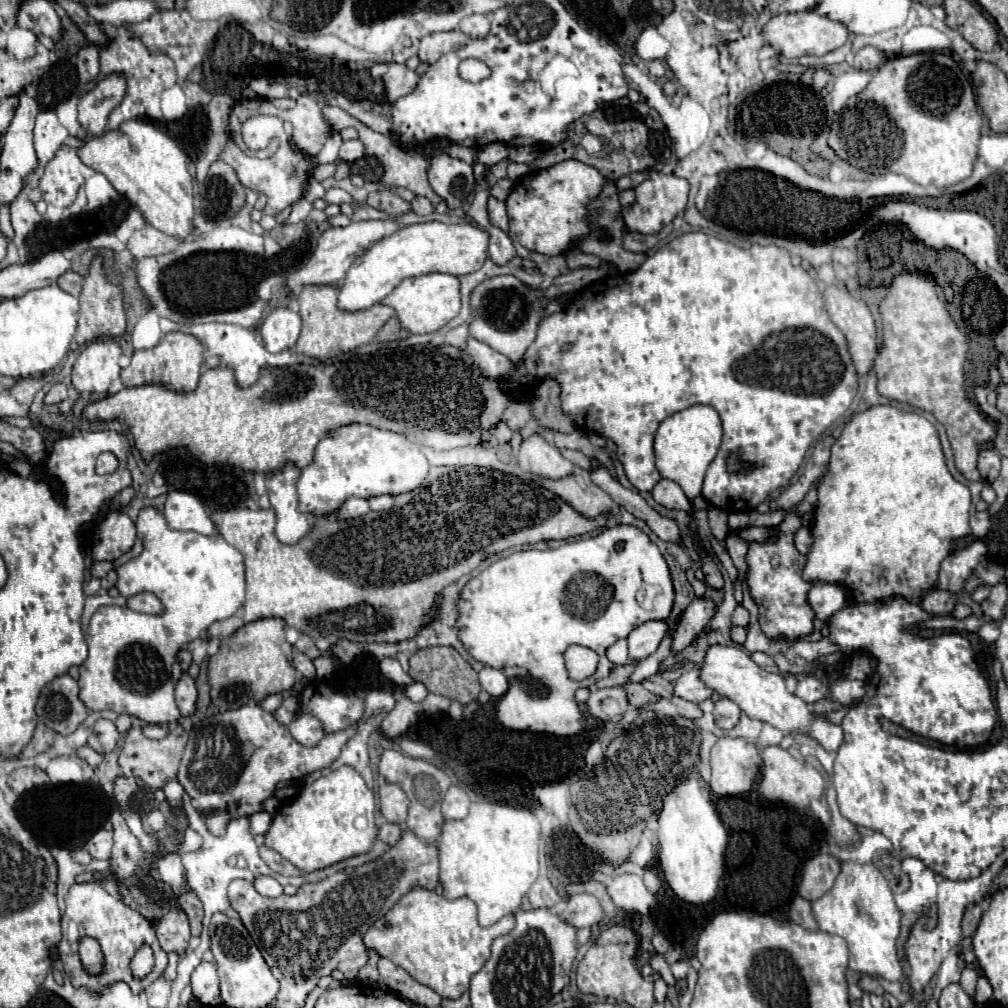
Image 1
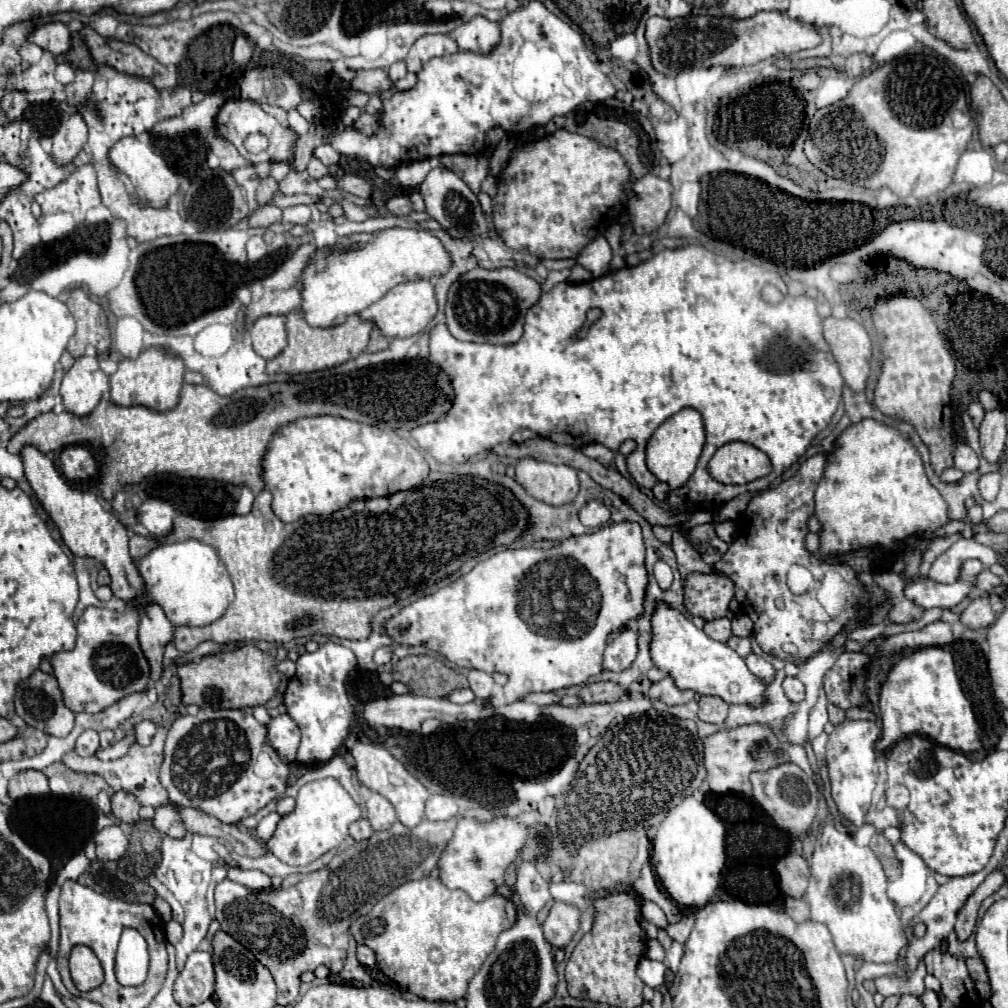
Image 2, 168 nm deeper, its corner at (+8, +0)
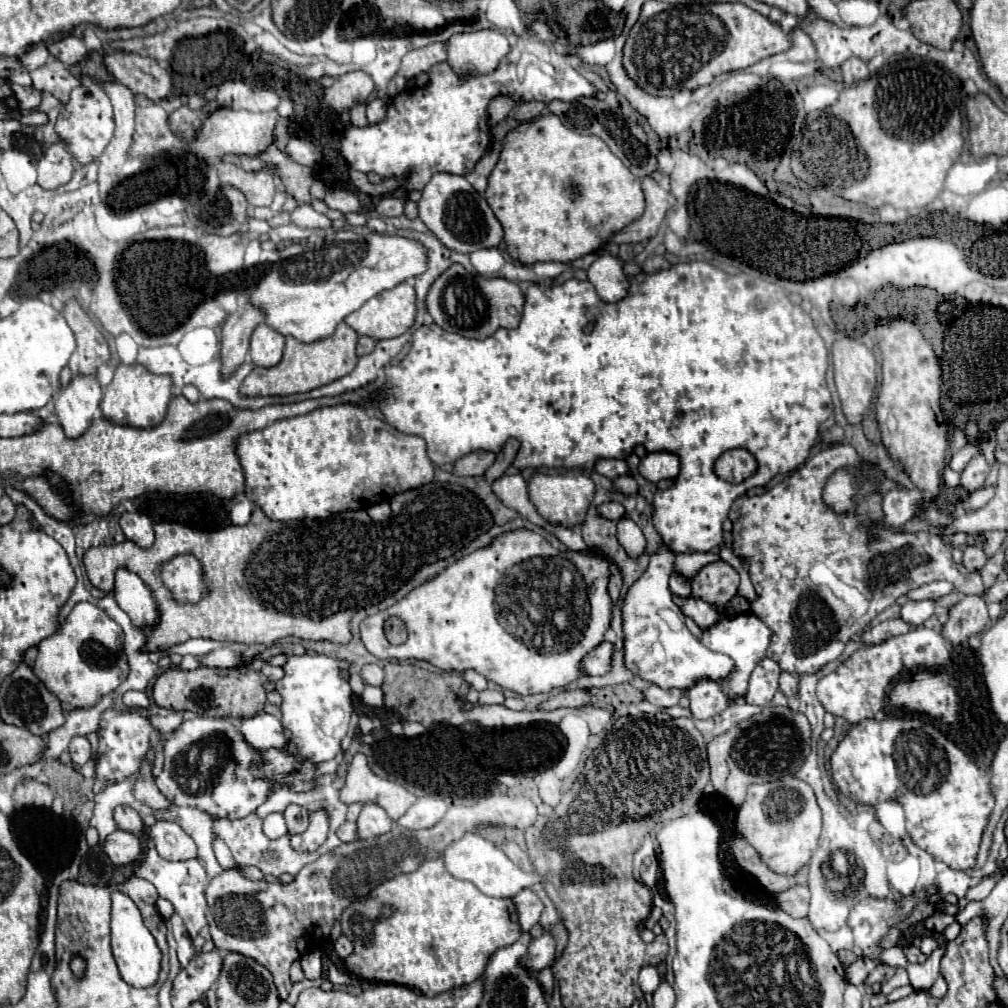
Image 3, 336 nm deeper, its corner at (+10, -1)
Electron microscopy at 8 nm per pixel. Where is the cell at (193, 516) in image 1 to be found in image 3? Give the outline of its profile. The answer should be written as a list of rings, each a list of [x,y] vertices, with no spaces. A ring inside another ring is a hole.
[[[122,513],[120,517],[122,533],[128,541],[134,541],[140,549],[148,549],[154,543],[152,521],[142,513]]]

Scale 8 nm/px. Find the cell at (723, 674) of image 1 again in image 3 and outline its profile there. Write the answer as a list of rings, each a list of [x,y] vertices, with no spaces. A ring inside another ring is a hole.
[[[660,545],[656,553],[650,555],[650,565],[644,571],[644,575],[628,589],[624,603],[622,603],[622,629],[624,629],[624,665],[628,671],[632,671],[634,675],[638,675],[640,679],[654,683],[662,689],[668,687],[678,687],[678,689],[688,689],[690,685],[694,685],[694,681],[698,677],[710,677],[714,681],[726,677],[726,673],[730,673],[730,669],[734,669],[734,663],[730,661],[730,657],[722,655],[722,653],[714,653],[710,649],[706,649],[700,639],[696,639],[688,627],[684,625],[684,615],[680,611],[680,607],[672,601],[670,589],[668,589],[668,579],[670,573],[674,569],[674,553],[666,547]]]

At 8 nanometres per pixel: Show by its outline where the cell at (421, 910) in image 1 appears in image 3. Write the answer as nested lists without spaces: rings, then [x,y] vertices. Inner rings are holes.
[[[442,857],[426,859],[416,871],[386,879],[376,889],[372,889],[366,899],[350,903],[342,911],[340,923],[342,933],[352,941],[354,947],[352,955],[344,959],[344,967],[350,973],[366,981],[406,985],[424,993],[426,997],[434,997],[476,981],[484,973],[492,953],[516,943],[522,935],[512,899],[488,897],[472,883],[452,877],[444,867]]]

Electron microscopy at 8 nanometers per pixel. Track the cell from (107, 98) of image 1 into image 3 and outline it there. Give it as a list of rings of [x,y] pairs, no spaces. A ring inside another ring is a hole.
[[[62,141],[48,145],[42,159],[38,161],[38,185],[42,189],[56,189],[72,179],[74,161],[70,161],[68,149]]]

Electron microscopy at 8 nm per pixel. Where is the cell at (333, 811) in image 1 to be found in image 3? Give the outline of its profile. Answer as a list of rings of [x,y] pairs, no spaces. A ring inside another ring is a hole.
[[[324,809],[310,813],[310,827],[300,833],[300,835],[292,835],[294,841],[294,849],[298,851],[314,851],[318,849],[328,835],[328,815]]]

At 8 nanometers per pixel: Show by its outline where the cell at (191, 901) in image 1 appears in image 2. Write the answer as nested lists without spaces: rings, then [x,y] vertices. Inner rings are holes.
[[[156,898],[152,906],[154,906],[154,910],[162,916],[162,920],[164,920],[164,922],[170,922],[170,920],[172,920],[172,908],[170,908],[170,904],[168,904],[166,900]]]

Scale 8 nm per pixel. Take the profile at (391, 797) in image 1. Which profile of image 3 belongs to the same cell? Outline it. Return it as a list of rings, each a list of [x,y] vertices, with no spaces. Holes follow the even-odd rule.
[[[366,803],[358,815],[358,837],[360,839],[376,839],[392,829],[392,819],[386,811],[374,803]]]

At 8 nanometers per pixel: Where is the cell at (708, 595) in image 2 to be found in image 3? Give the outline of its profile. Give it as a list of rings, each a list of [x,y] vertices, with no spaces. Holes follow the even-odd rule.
[[[720,559],[716,563],[702,567],[700,573],[692,577],[692,595],[712,605],[724,607],[736,595],[738,583],[738,571]]]

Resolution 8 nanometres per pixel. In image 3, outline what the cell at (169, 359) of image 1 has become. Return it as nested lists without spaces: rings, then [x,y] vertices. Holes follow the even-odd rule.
[[[118,365],[114,371],[114,379],[106,387],[100,409],[102,409],[102,417],[116,425],[150,429],[150,427],[156,427],[164,419],[170,399],[172,399],[170,377],[146,373],[146,369],[142,369],[140,365],[136,365],[136,367]]]

